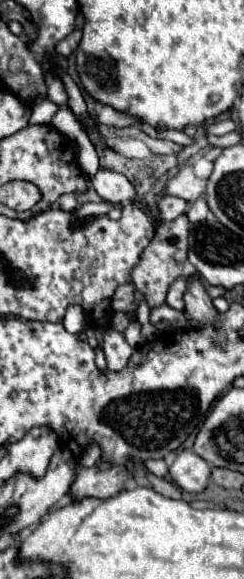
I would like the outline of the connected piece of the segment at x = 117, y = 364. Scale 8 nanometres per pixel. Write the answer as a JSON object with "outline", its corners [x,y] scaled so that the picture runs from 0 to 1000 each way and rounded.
{"outline":[[[447,568],[439,579],[430,579],[422,606],[430,606],[430,620],[439,620],[439,637],[463,641],[463,644],[504,641],[504,637],[520,634],[537,613],[553,610],[553,606],[520,596],[504,575],[463,572],[463,568]]]}

